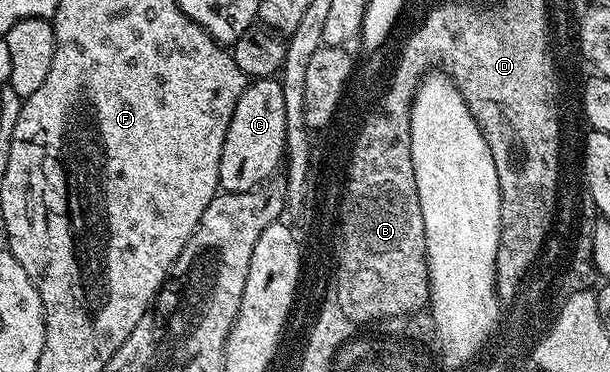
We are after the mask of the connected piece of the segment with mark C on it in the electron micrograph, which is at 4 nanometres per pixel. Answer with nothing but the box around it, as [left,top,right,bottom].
[219,79,285,193]

